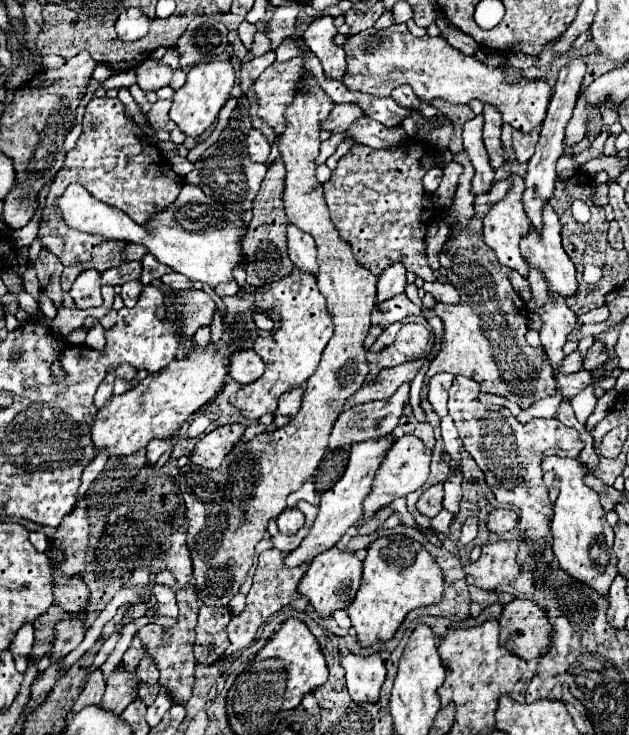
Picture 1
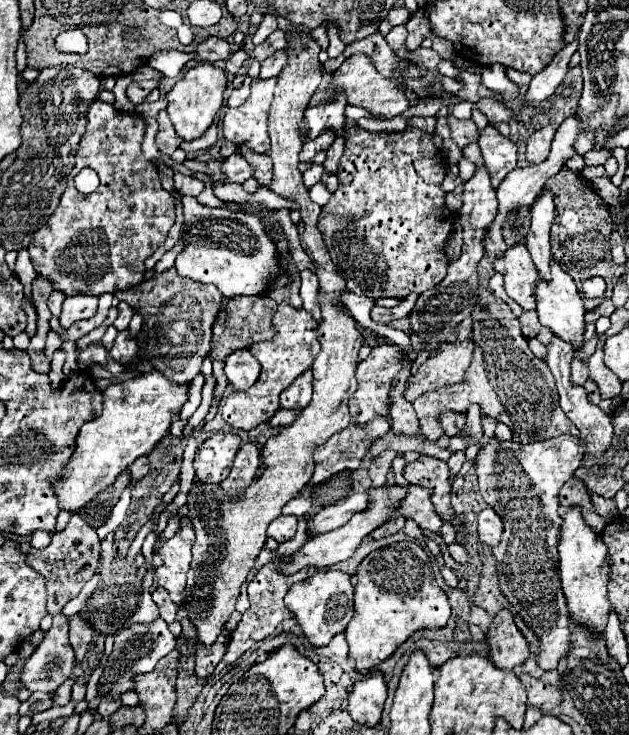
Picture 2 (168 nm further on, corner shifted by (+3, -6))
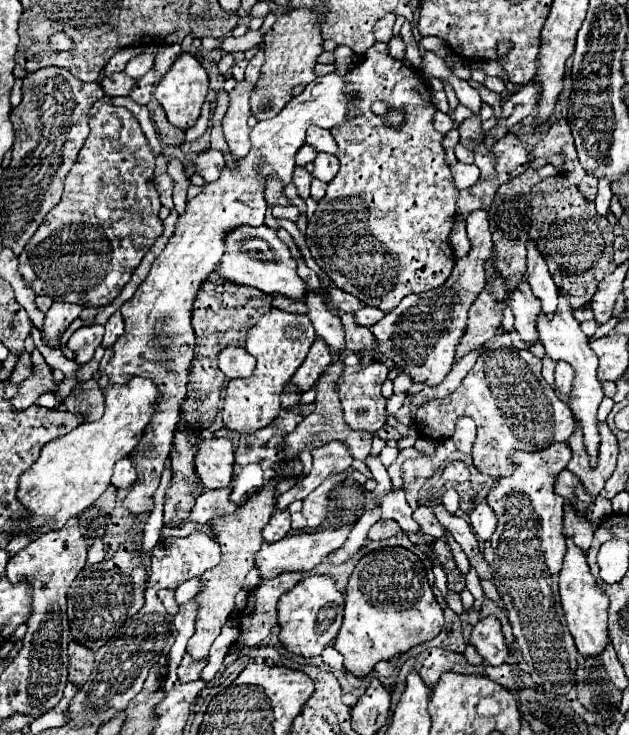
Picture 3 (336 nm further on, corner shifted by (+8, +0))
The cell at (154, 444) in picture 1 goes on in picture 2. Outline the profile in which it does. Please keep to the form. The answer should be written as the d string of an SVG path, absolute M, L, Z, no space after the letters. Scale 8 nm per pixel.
M140 456L138 460L134 460L132 466L128 466L130 480L132 480L132 482L142 480L142 478L148 474L148 470L150 470L150 462L148 462L148 458L146 458L146 456Z

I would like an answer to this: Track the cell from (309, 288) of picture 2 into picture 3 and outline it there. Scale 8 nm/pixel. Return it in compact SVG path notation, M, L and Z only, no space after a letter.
M313 290L307 292L305 304L307 304L307 308L309 308L307 316L309 316L309 320L313 322L313 328L315 328L317 336L323 338L333 352L345 350L345 330L343 330L341 320L339 320L337 316L333 316L333 314L325 308L323 300L321 300L319 296L315 296Z

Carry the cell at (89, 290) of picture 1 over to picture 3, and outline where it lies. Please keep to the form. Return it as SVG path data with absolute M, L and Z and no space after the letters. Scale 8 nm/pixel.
M53 302L53 306L47 310L43 334L47 334L47 340L51 346L59 348L59 336L69 328L69 324L81 316L81 312L87 306L81 304L69 304L69 302Z

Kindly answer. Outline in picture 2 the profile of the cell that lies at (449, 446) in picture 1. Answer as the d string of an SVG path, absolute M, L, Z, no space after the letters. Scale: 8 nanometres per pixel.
M456 452L456 454L450 456L450 460L448 460L448 466L450 466L450 478L454 478L454 476L460 472L460 468L462 468L464 462L466 462L464 452Z

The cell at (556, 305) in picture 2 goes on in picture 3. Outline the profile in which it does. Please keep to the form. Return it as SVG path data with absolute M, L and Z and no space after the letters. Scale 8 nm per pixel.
M559 290L559 306L557 306L555 314L551 318L547 318L547 314L541 312L539 318L537 318L537 332L539 332L541 344L545 346L547 354L553 360L565 360L565 362L569 362L573 366L573 370L575 370L575 386L571 390L569 408L571 408L573 416L583 426L585 448L587 448L589 456L597 458L597 450L599 450L597 408L599 408L599 402L603 398L603 390L601 390L601 382L597 378L597 358L595 358L595 352L589 346L589 338L581 330L581 322L573 316L573 308L571 308L569 300L571 300L571 294L567 294L565 290Z

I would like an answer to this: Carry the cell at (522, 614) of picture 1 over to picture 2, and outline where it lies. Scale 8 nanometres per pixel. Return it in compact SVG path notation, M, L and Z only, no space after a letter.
M500 610L486 630L492 662L500 670L512 670L528 658L528 642L516 628L510 610Z

